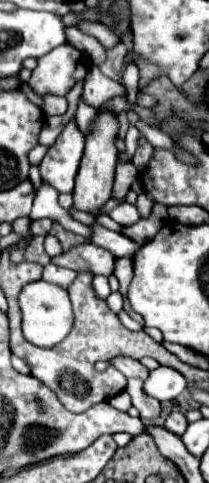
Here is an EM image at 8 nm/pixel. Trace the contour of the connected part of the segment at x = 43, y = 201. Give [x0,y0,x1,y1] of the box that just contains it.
[30,183,92,239]

